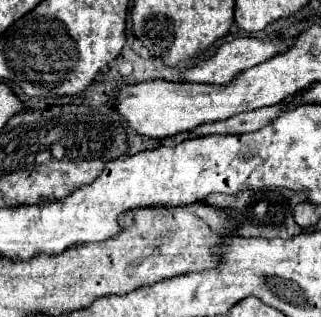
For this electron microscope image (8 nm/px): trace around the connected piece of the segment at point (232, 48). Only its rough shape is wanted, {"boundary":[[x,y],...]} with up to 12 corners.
{"boundary":[[232,39],[182,73],[188,83],[226,85],[288,41]]}

